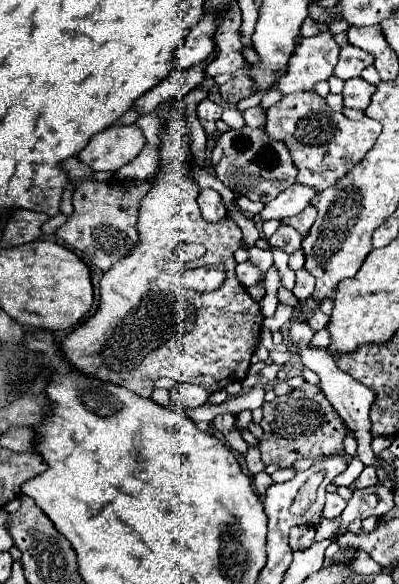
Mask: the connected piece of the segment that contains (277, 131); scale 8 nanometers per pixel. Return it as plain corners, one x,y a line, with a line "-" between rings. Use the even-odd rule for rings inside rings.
295,92
291,96
283,96
267,110
265,132
289,146
293,162
299,168
297,182
323,190
349,172
335,170
341,168
345,160
351,160
351,168
363,160
379,136
381,124
369,116
363,116
361,120
349,120
343,112
331,110
325,98
321,98
317,92

